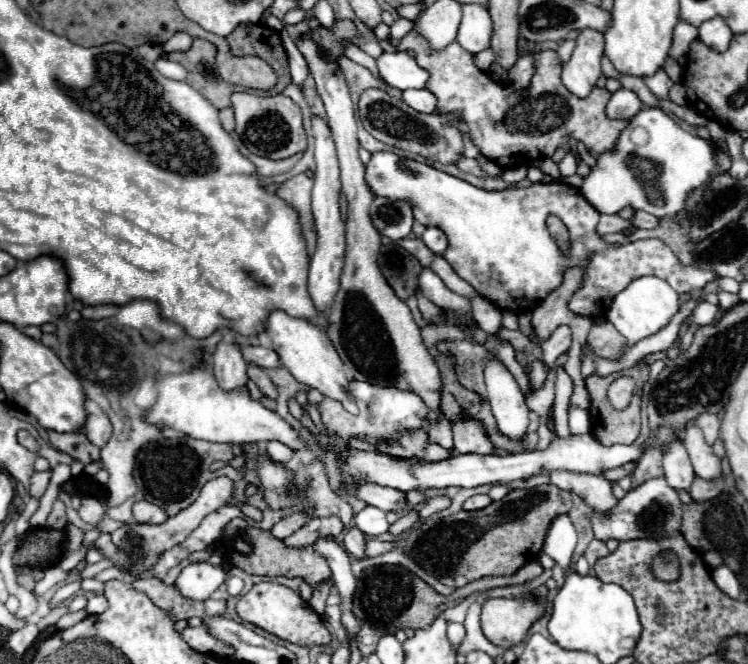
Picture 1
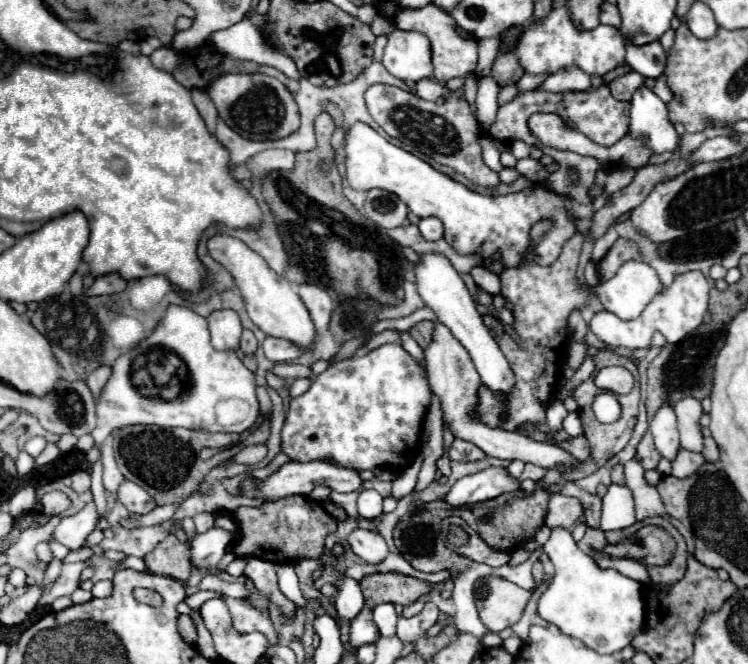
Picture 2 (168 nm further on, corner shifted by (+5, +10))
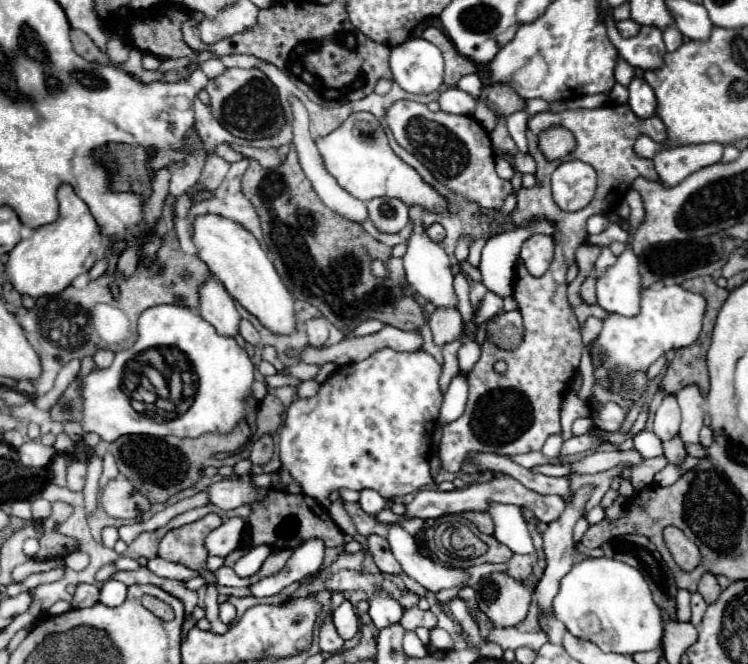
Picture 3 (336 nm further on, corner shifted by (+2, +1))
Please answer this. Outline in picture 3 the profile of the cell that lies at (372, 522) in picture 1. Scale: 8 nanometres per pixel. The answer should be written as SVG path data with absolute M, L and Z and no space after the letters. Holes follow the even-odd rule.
M363 489L359 505L367 515L377 515L387 505L387 501L379 493L375 493L373 489Z

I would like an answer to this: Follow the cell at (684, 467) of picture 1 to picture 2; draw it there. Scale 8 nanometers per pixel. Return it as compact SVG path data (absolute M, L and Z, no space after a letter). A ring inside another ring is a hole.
M662 404L656 410L656 414L650 420L650 432L652 432L658 452L664 458L674 460L674 456L680 448L680 436L678 436L678 428L676 428L676 414L670 404Z

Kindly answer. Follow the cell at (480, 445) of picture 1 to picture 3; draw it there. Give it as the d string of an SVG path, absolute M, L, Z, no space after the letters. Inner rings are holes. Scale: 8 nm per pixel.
M435 309L435 313L429 319L433 341L443 347L445 343L457 341L463 335L463 323L457 309Z

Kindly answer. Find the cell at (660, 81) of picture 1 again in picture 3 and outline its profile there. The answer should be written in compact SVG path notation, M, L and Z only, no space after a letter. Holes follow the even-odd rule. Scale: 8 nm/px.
M607 13L607 17L605 17L605 27L607 27L607 35L609 35L611 43L617 47L619 55L631 67L651 71L651 69L659 69L663 65L663 55L667 53L667 49L665 49L659 29L641 29L635 37L625 39L617 33L611 13Z

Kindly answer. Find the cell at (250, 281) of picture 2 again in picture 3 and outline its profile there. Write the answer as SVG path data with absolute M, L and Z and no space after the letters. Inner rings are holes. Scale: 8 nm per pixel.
M203 215L195 219L193 243L197 247L199 259L207 263L211 273L225 285L229 295L251 315L255 315L265 329L275 335L291 335L297 331L299 319L293 309L295 299L283 285L281 277L275 273L267 253L247 229L219 215Z

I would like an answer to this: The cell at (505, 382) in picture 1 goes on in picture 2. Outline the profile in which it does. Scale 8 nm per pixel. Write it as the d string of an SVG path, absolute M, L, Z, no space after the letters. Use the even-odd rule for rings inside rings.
M424 252L420 254L420 260L414 264L414 276L420 298L426 302L426 306L430 306L436 312L438 320L446 324L452 330L452 334L462 342L462 346L468 350L482 384L486 384L494 392L508 394L510 388L514 386L514 374L510 370L510 364L506 356L500 352L500 346L494 340L494 336L484 326L482 316L474 306L474 298L470 296L464 280L454 270L450 260L440 252Z

